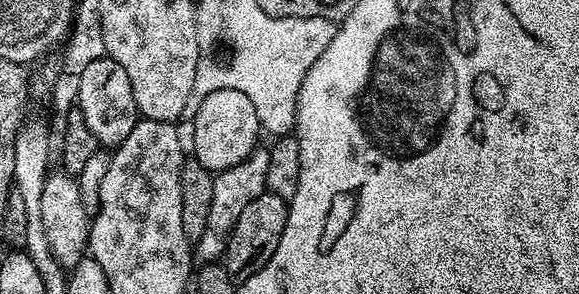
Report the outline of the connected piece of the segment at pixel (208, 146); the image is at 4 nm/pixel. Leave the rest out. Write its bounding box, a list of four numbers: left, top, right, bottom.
[192,90,262,172]

